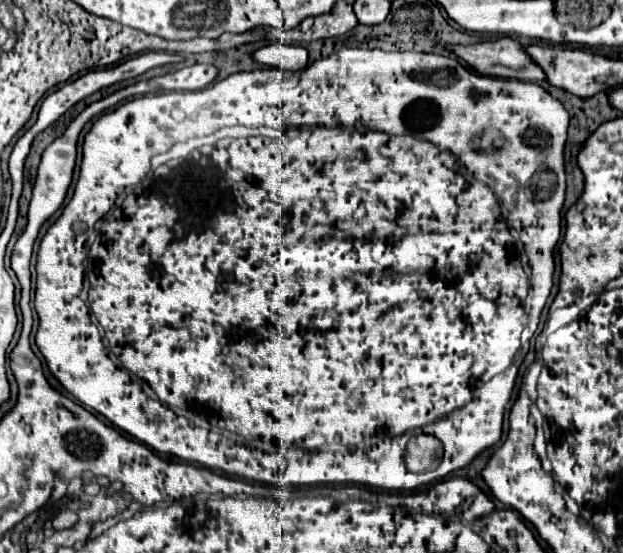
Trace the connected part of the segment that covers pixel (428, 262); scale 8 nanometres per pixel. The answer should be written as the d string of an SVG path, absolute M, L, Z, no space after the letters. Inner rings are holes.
M344 47L344 48L341 48L341 49L340 49L340 50L338 50L338 51L337 51L337 53L333 53L333 55L331 55L331 57L327 57L327 59L319 59L319 61L315 61L315 63L313 63L313 65L309 65L309 67L305 67L305 69L301 69L301 71L281 71L281 69L277 69L277 67L270 67L270 68L262 68L262 69L261 69L261 71L251 71L251 73L237 73L237 75L231 75L231 77L227 77L227 79L223 79L223 81L217 81L217 83L213 83L213 85L209 85L209 87L205 87L205 89L201 89L201 91L159 91L159 93L147 93L147 94L145 94L145 95L143 95L143 96L140 96L140 97L135 97L135 98L134 98L134 99L131 99L131 101L127 101L127 103L123 103L123 105L119 105L119 107L117 107L117 109L113 109L113 111L109 111L109 113L105 113L105 115L101 115L101 117L99 117L99 119L97 119L97 121L95 121L95 123L93 123L93 127L91 127L91 129L89 129L89 133L87 133L87 135L85 135L85 141L83 141L83 159L81 159L81 167L79 167L79 179L77 179L77 185L75 185L75 193L73 193L73 197L71 197L71 201L69 201L69 203L67 203L67 207L65 207L65 209L63 209L63 213L61 213L61 217L59 217L59 219L57 219L57 221L55 221L55 223L53 223L53 225L51 225L51 227L49 227L49 229L47 229L47 233L45 233L45 237L43 237L43 239L41 239L41 245L39 245L39 251L37 251L37 265L35 265L35 271L37 271L37 281L35 281L35 311L37 311L37 315L39 315L39 329L37 329L37 337L35 337L35 341L37 341L37 345L39 345L39 351L41 351L41 353L43 353L43 357L45 357L45 361L47 361L47 365L49 365L49 369L51 369L51 373L53 373L53 375L55 375L55 379L57 379L57 381L59 381L59 383L61 383L61 385L63 385L63 387L65 387L65 389L67 389L67 391L69 391L69 393L71 393L71 395L73 395L73 397L75 397L75 399L77 399L77 401L79 401L79 403L81 403L81 405L85 405L85 407L89 407L89 409L93 409L93 411L97 411L97 413L99 413L99 415L103 415L103 417L105 417L105 419L107 419L107 421L111 421L111 423L113 423L113 425L115 425L115 427L119 427L119 429L121 429L121 431L125 431L125 433L129 433L129 435L131 435L131 437L135 437L135 439L139 439L139 441L143 441L143 443L145 443L145 445L147 445L147 447L151 447L151 449L155 449L155 452L158 452L158 453L169 453L169 455L177 455L177 458L179 458L179 459L180 459L180 460L182 460L182 461L184 461L184 460L185 460L185 461L186 461L186 462L188 462L188 463L199 463L199 465L203 465L203 467L209 467L209 469L219 469L219 471L220 471L220 472L223 472L223 473L226 473L226 474L228 474L228 475L233 475L233 476L236 476L236 475L237 475L237 476L238 476L238 477L239 477L239 478L242 478L242 479L245 479L245 480L248 480L248 481L251 481L251 482L254 482L254 483L265 483L265 484L268 484L268 485L315 485L315 483L320 483L320 484L331 484L331 485L343 485L343 484L345 484L345 483L363 483L363 485L371 485L371 487L377 487L377 489L387 489L387 491L411 491L411 489L417 489L417 487L421 487L421 485L427 485L427 483L433 483L433 481L437 481L437 479L443 479L443 477L445 477L445 475L449 475L449 473L453 473L453 471L457 471L457 469L463 469L463 467L465 467L465 465L469 465L469 463L471 463L471 461L473 461L473 459L475 459L475 457L477 457L477 455L479 455L479 453L481 453L481 451L483 451L483 449L487 449L487 447L491 447L491 445L495 445L495 443L497 443L497 441L499 441L499 439L501 439L501 425L503 425L503 411L505 411L505 405L507 405L507 401L509 401L509 397L511 397L511 391L513 391L513 385L515 385L515 377L517 377L517 371L519 371L519 365L521 365L521 364L522 364L522 363L523 363L523 360L524 360L524 357L525 357L525 355L526 355L526 353L527 353L527 352L528 352L528 350L529 350L529 343L530 343L530 340L531 340L531 338L532 338L532 337L533 337L533 336L534 336L534 333L535 333L535 331L536 331L536 329L537 329L537 327L538 327L538 324L539 324L539 321L540 321L540 320L539 320L539 319L540 319L540 315L541 315L541 312L542 312L542 310L543 310L543 308L544 308L544 307L545 307L545 305L546 305L546 302L547 302L547 299L548 299L548 297L549 297L549 295L550 295L550 292L551 292L551 289L552 289L552 286L553 286L553 277L552 277L552 275L553 275L553 272L554 272L554 259L553 259L553 252L554 252L554 249L553 249L553 247L555 247L555 245L557 245L557 239L559 239L559 233L561 233L561 227L559 227L559 223L561 223L561 207L563 207L563 201L565 201L565 171L563 171L563 147L565 147L565 139L567 139L567 127L569 127L569 115L567 115L567 111L565 111L565 107L563 107L563 105L561 105L561 103L559 103L559 101L557 101L557 99L555 99L555 97L551 97L551 95L549 95L549 93L547 93L547 91L545 91L545 89L543 89L543 87L541 87L541 85L537 85L537 83L531 83L531 81L513 81L513 79L497 79L497 77L485 77L485 75L479 75L479 73L475 73L475 71L469 71L469 69L467 69L467 67L463 67L463 65L461 65L461 63L459 63L459 61L457 61L457 59L453 59L453 57L445 57L445 55L437 55L437 53L415 53L415 51L405 51L405 53L385 53L385 51L379 51L379 49L373 49L373 51L369 51L369 49L367 49L367 47L358 47L358 48L346 48L346 47ZM371 131L375 131L375 133L377 133L377 137L365 137L365 135L367 135L367 133L371 133ZM475 139L481 139L481 141L483 141L483 147L481 147L481 145L479 145L479 147L475 147L475 143L473 143L473 141L475 141ZM159 153L160 153L160 165L161 165L161 164L163 164L163 161L164 161L164 162L166 162L166 161L167 161L167 157L168 157L168 164L170 164L170 162L174 162L174 161L176 161L176 160L177 160L177 161L178 161L178 164L177 164L177 161L176 161L176 167L177 167L177 169L173 169L173 171L171 171L171 173L169 173L169 175L165 175L165 177L157 177L157 179L153 179L153 181L151 181L151 185L149 185L149 187L137 187L137 189L135 189L135 191L133 191L133 193L131 193L131 195L129 195L129 197L127 197L127 199L125 199L125 201L123 201L123 205L121 205L121 207L117 207L117 209L115 209L115 211L113 211L113 213L111 213L111 217L109 217L109 219L107 219L107 221L105 221L105 223L103 223L103 227L105 227L105 225L107 225L107 223L109 223L109 221L111 221L111 223L115 223L115 221L117 221L117 223L115 223L115 229L111 229L111 231L109 231L109 233L105 233L105 235L103 235L103 231L105 231L105 229L101 229L101 231L99 231L99 237L97 237L97 241L95 241L95 243L93 243L93 245L91 245L91 251L89 251L89 257L91 257L91 263L93 263L93 271L91 271L91 273L89 273L89 281L91 281L91 289L89 289L89 307L91 307L91 311L93 311L93 313L95 313L95 317L97 317L97 321L99 321L99 323L101 323L101 327L103 327L103 331L105 331L105 339L107 339L107 341L109 341L109 343L111 343L111 351L113 351L113 353L115 353L115 355L117 355L117 359L119 359L119 361L121 361L121 365L123 365L123 367L115 367L115 363L113 363L113 361L111 361L111 359L109 359L109 353L105 353L105 345L103 345L103 341L101 341L101 335L97 335L97 327L95 327L95 325L93 325L93 323L91 323L91 321L89 321L89 307L87 307L87 305L85 305L85 301L83 301L83 299L81 299L81 297L79 297L79 295L81 295L81 289L83 289L83 279L85 279L85 271L83 271L83 259L85 259L85 241L87 241L87 239L89 239L89 235L91 235L91 233L93 233L93 227L95 227L95 223L97 223L97 221L99 221L99 219L101 219L101 217L103 217L103 215L105 215L105 213L107 213L107 211L109 211L109 209L111 209L111 207L113 207L113 201L115 201L115 199L117 199L117 195L121 195L121 193L123 193L123 189L125 189L125 187L129 187L129 185L135 185L135 183L137 183L137 181L141 181L141 179L143 179L143 177L145 177L145 175L147 175L147 171L149 171L149 161L151 161L151 157L153 157L153 155L159 155ZM501 205L503 205L503 207L505 207L505 209L507 209L507 213L509 213L509 225L513 225L513 229L515 229L515 231L517 231L517 235L519 235L519 241L521 241L521 243L523 243L523 251L525 251L525 255L527 255L527 257L528 257L528 260L529 260L529 270L530 270L530 273L529 273L529 275L527 275L527 273L525 273L525 271L523 271L523 269L524 269L524 267L523 267L523 263L521 263L521 249L517 249L517 243L515 243L515 239L513 239L513 235L511 235L511 233L509 233L509 225L507 225L507 221L505 221L505 219L503 219L503 215L501 215ZM419 433L427 433L427 435L433 435L433 437L437 437L437 439L439 439L439 441L441 441L441 443L443 443L443 459L441 459L441 463L439 463L439 467L437 467L437 469L435 469L435 471L431 471L431 473L409 473L409 471L407 471L407 467L405 467L405 461L403 461L403 453L405 453L405 445L407 445L407 441L409 441L409 439L411 439L411 437L413 437L413 435L419 435Z

